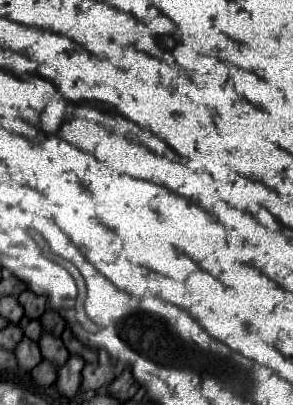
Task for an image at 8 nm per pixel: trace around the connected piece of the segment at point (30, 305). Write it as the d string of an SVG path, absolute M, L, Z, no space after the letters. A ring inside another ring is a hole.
M24 291L24 293L18 297L18 301L22 303L26 315L32 317L32 319L40 319L40 315L42 315L44 309L46 309L46 297L44 297L44 295L40 295L40 297L38 297L38 295L32 295L32 291Z

